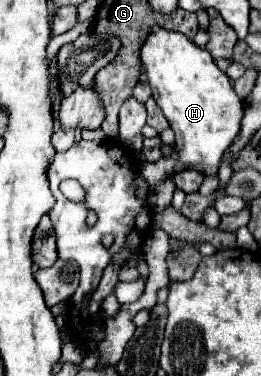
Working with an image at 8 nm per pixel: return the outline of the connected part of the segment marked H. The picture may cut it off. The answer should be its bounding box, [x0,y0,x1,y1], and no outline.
[141,28,245,176]

